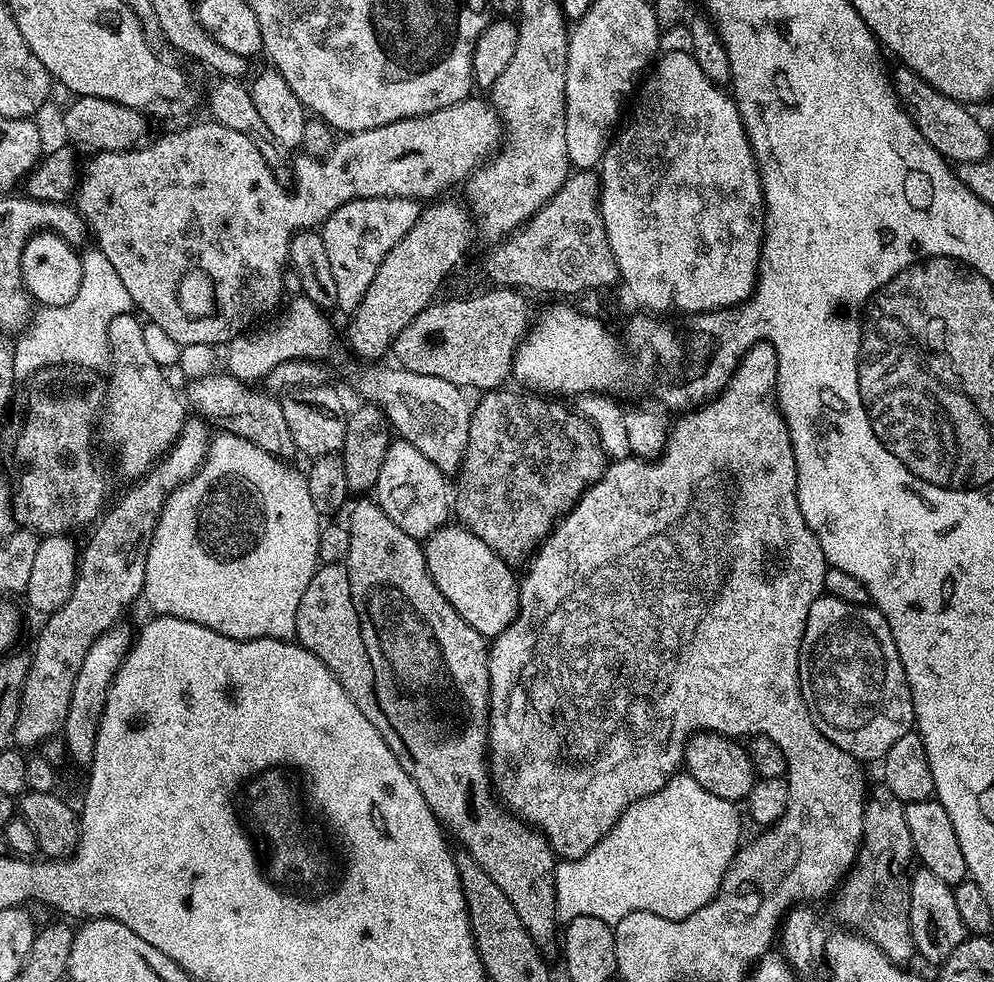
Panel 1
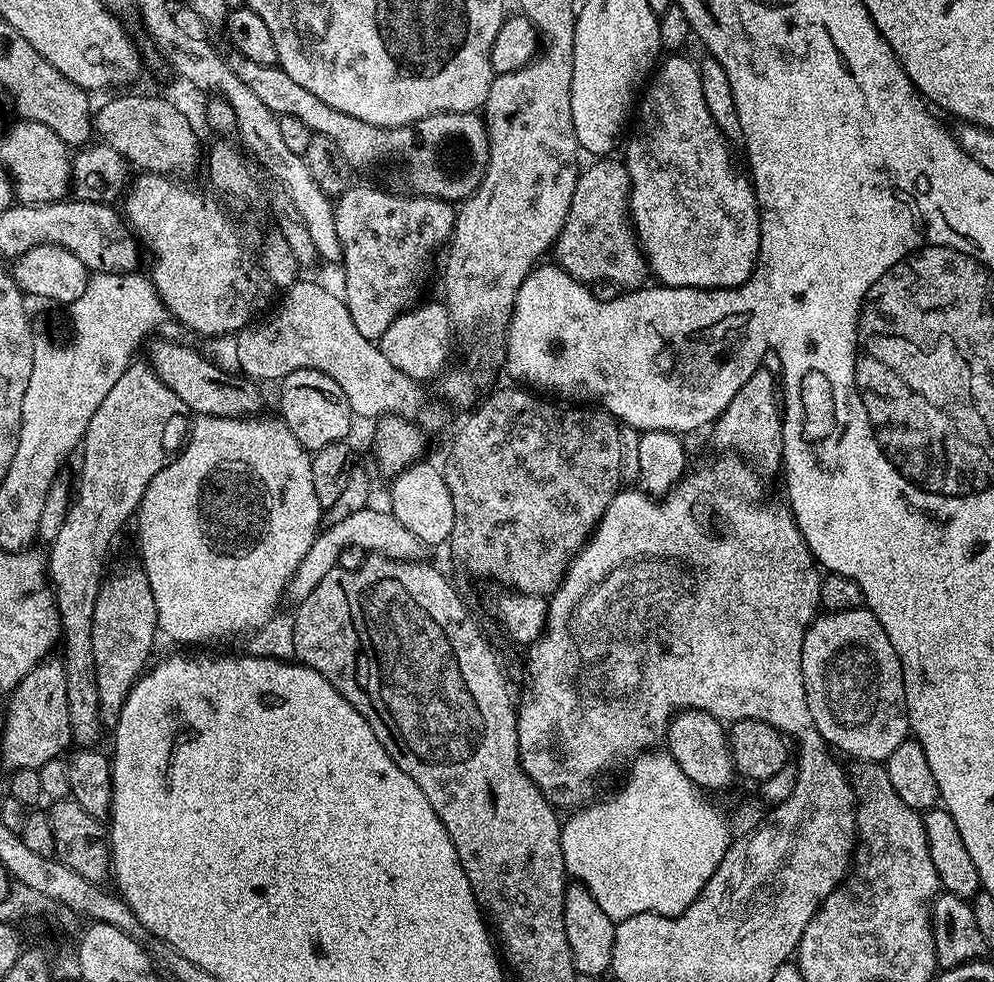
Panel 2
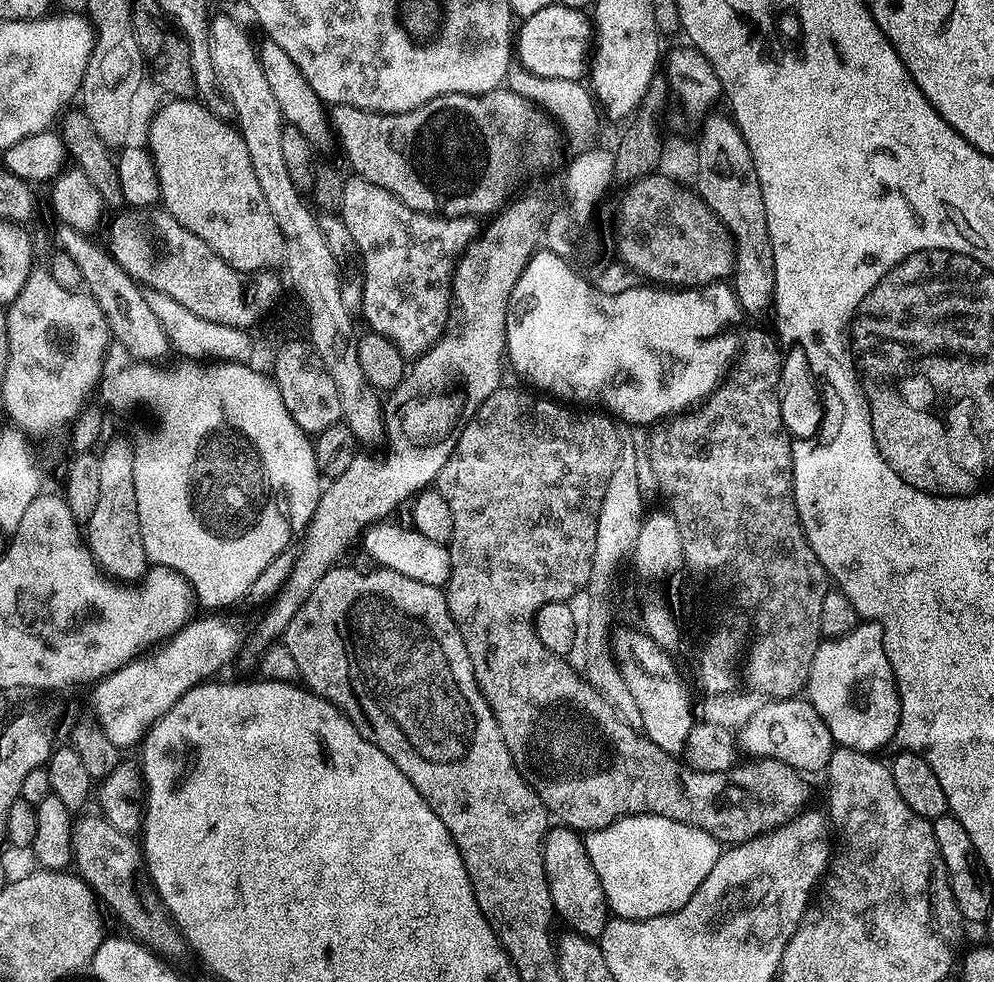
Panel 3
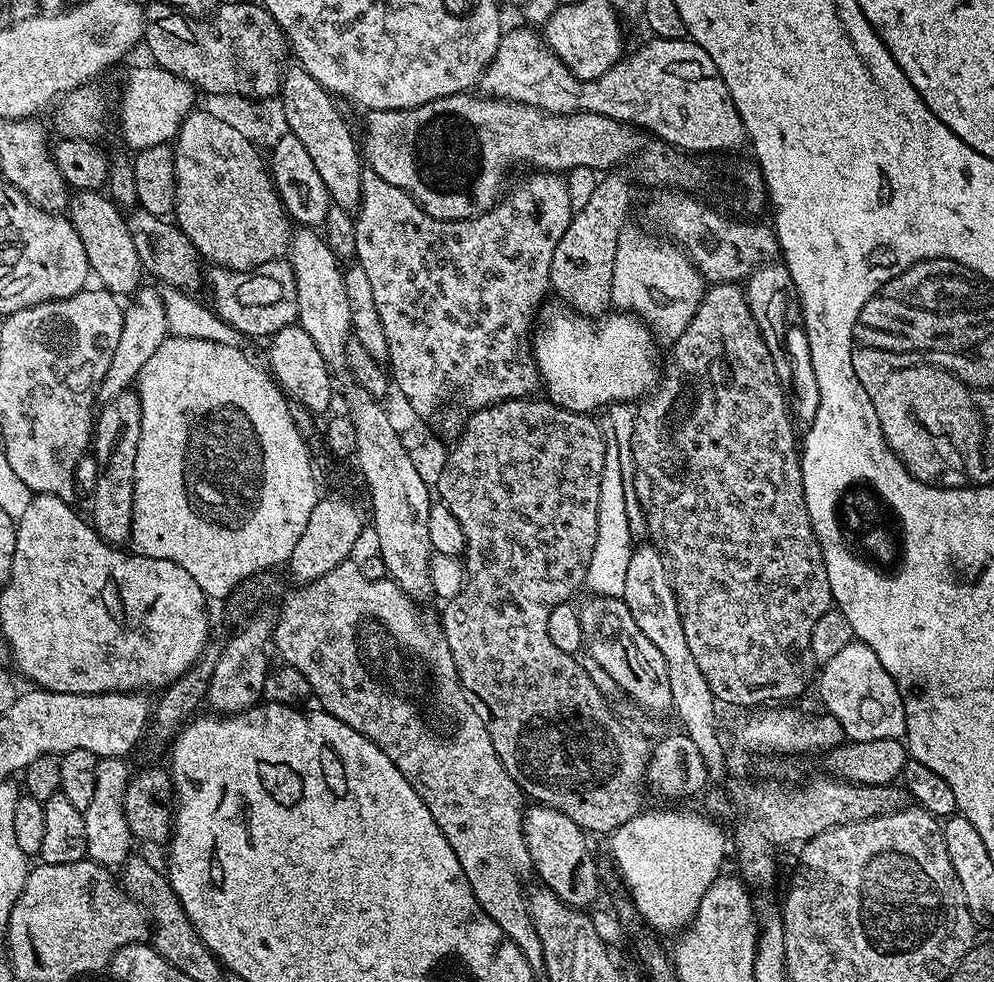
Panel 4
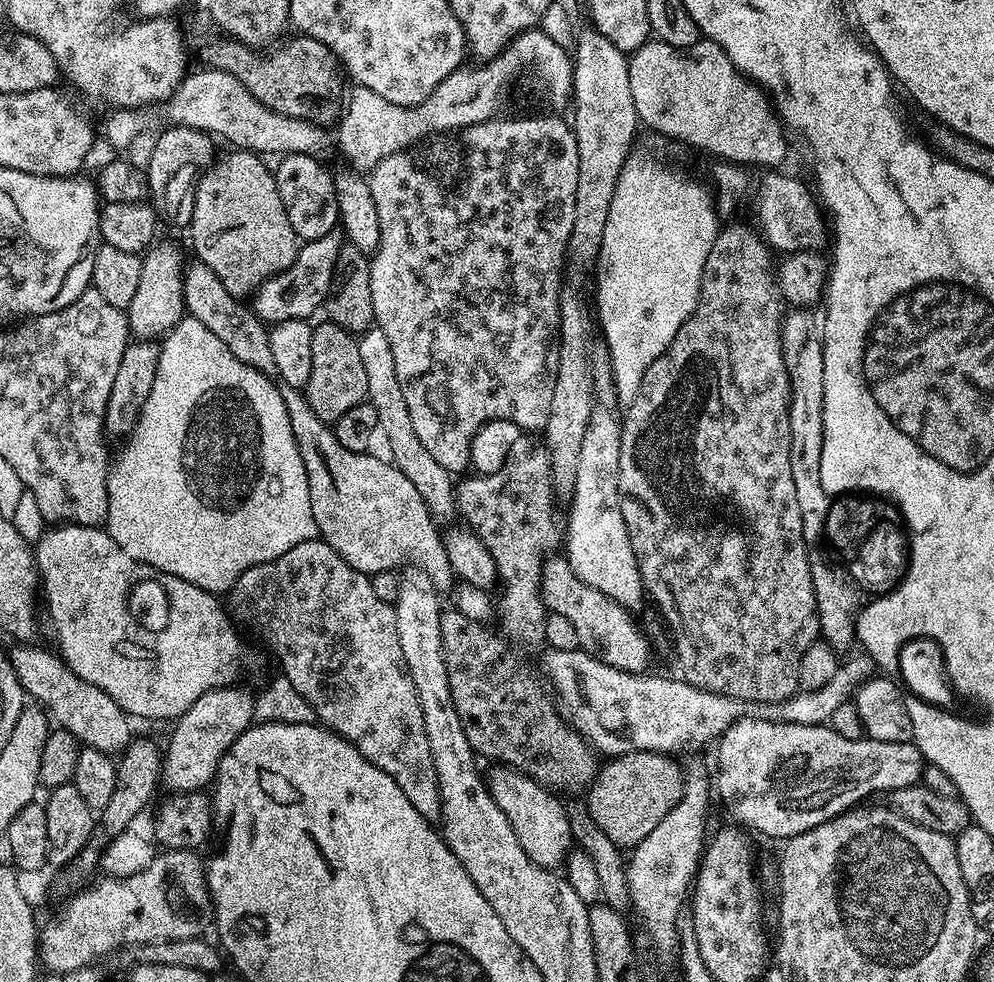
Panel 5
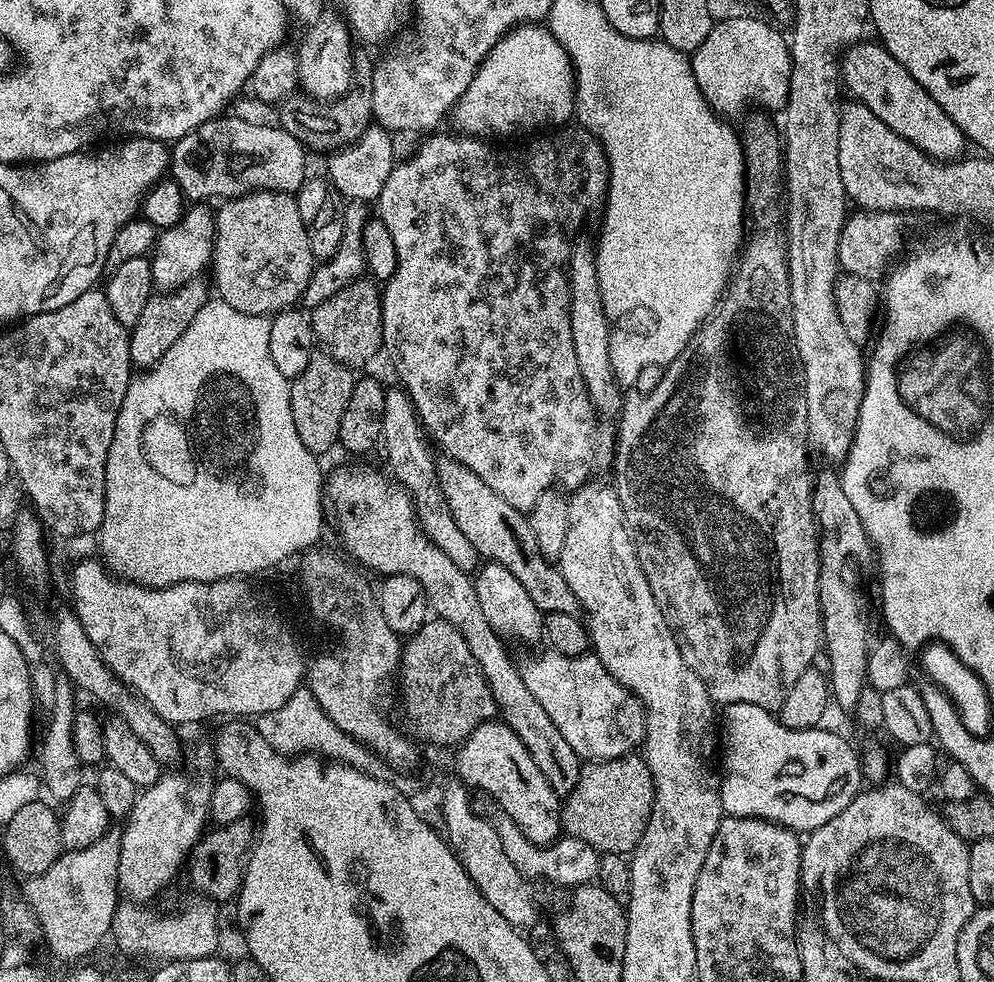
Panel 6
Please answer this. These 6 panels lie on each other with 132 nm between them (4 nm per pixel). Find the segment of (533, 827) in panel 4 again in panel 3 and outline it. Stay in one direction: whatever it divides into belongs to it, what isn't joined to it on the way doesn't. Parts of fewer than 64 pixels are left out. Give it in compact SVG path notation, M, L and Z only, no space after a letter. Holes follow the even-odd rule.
M567 826L549 827L548 837L544 840L544 865L553 913L559 919L561 916L571 931L580 936L598 938L608 925L610 913L602 882L598 882L598 873L594 866L590 866L581 833Z

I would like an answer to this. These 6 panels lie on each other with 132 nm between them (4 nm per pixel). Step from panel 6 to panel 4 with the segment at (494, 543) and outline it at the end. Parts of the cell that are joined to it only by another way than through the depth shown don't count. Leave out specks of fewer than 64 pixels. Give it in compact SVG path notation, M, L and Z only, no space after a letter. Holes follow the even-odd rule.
M599 594L579 605L584 648L598 667L606 670L620 692L624 691L648 712L664 712L672 708L669 675L662 653L638 628L622 599Z

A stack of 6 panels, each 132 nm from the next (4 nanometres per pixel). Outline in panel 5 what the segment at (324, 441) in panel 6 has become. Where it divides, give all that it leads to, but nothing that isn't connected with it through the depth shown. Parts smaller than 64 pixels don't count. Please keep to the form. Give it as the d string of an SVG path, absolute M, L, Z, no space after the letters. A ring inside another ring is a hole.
M317 323L312 329L310 354L314 362L310 362L310 378L304 383L302 391L318 418L332 426L338 418L342 418L342 414L346 414L346 410L367 401L368 387L366 369L362 366L362 357L358 355L357 337L342 326L323 323Z

